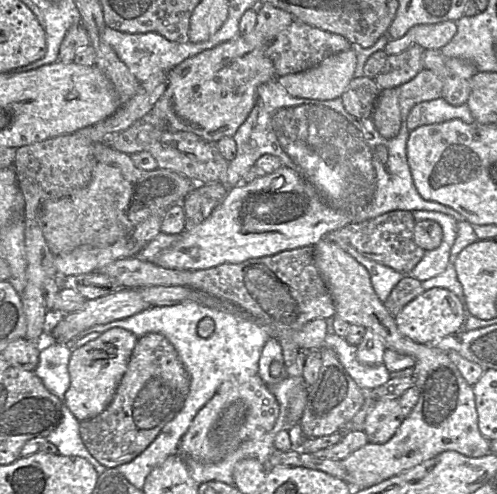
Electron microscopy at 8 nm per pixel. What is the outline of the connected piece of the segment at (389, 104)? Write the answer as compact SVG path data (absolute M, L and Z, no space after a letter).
M395 88L381 90L372 113L377 131L385 138L394 138L401 128L401 111Z

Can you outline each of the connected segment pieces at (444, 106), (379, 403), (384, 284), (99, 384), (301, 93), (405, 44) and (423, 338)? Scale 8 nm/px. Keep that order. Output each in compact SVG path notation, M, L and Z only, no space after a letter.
M443 98L423 101L416 104L407 116L407 128L409 131L427 125L441 123L452 119L459 119L470 124L475 121L468 105L452 105Z
M397 399L375 400L366 416L363 432L369 443L384 444L396 433L403 420Z
M344 242L335 243L368 271L372 287L381 302L385 302L395 285L405 274L370 260L359 253L354 247Z
M116 327L71 352L68 363L70 386L64 398L67 407L79 422L96 417L111 403L137 340L132 332Z
M352 47L326 57L317 65L276 77L288 94L297 98L331 100L340 97L355 75L356 53Z
M450 20L432 24L417 24L402 37L390 39L383 50L387 55L393 55L406 50L413 44L418 44L424 49L441 49L456 32L457 25Z
M433 288L424 291L394 317L396 326L401 334L420 344L436 344L444 337L457 333L467 318L465 301L444 288Z

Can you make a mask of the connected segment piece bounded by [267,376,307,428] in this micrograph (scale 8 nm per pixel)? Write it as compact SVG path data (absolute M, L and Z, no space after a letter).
M288 377L281 383L267 386L278 401L280 409L285 411L286 426L291 428L299 424L307 402L303 377Z

